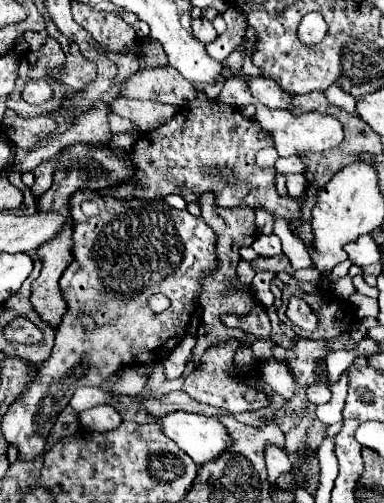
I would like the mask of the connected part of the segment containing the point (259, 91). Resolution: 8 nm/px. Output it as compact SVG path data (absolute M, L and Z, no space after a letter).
M237 75L241 81L247 83L251 95L259 99L263 105L271 109L291 109L291 95L279 89L277 81L267 77L251 77L251 75Z

